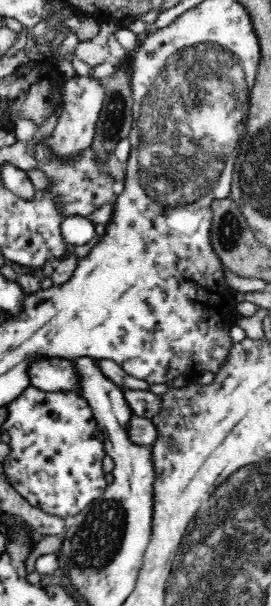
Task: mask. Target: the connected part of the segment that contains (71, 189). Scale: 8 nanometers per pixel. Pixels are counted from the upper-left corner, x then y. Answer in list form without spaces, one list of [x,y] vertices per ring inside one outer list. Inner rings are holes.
[[[43,141],[36,147],[36,158],[40,161],[40,169],[52,180],[52,185],[47,190],[51,192],[51,196],[55,196],[59,202],[63,202],[63,209],[61,210],[63,217],[74,216],[74,214],[89,216],[96,208],[106,204],[114,194],[112,189],[114,181],[107,174],[100,173],[99,164],[95,162],[94,152],[91,148],[86,149],[86,152],[76,162],[61,166],[59,162],[53,162],[49,158],[46,142]]]

